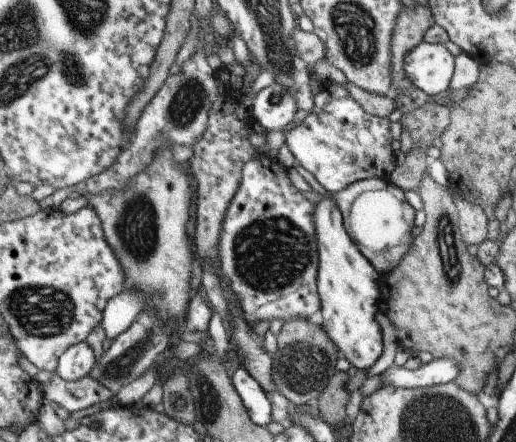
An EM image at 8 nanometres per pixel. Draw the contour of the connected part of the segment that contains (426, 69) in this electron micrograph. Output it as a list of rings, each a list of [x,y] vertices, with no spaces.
[[[423,41],[404,62],[406,76],[430,96],[450,90],[455,76],[455,56],[444,44]]]

